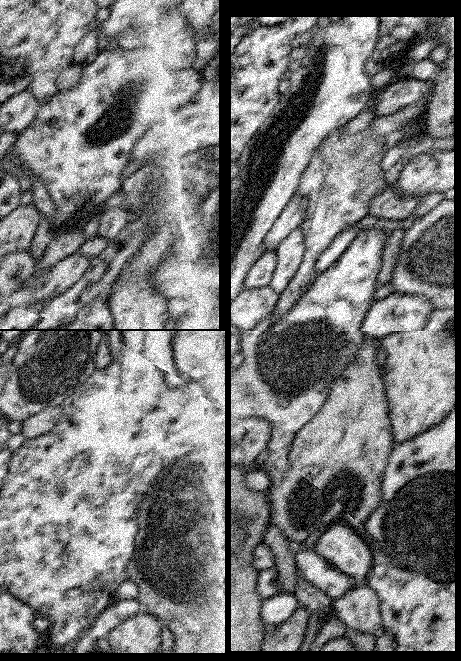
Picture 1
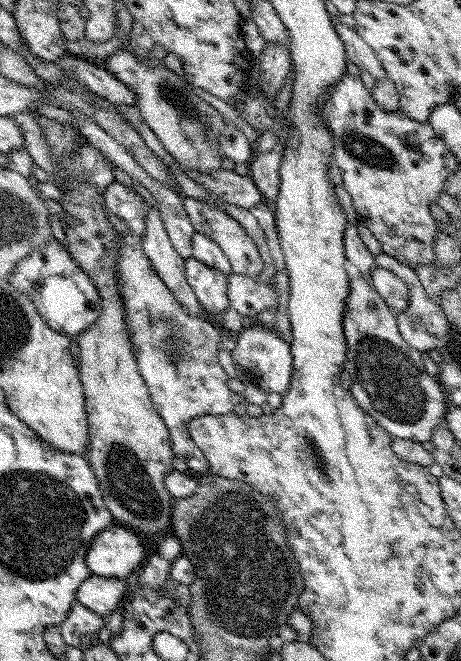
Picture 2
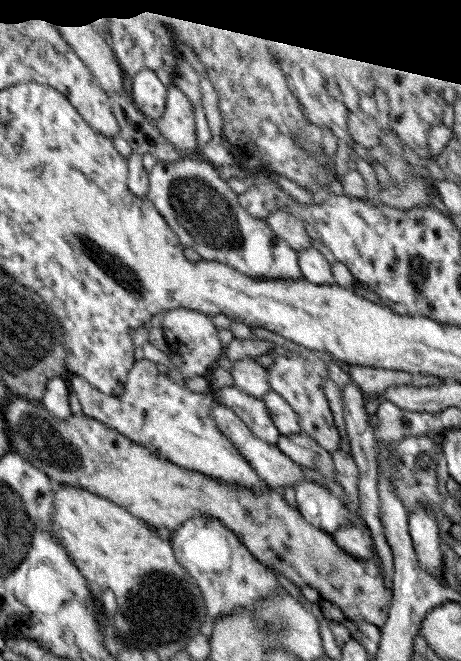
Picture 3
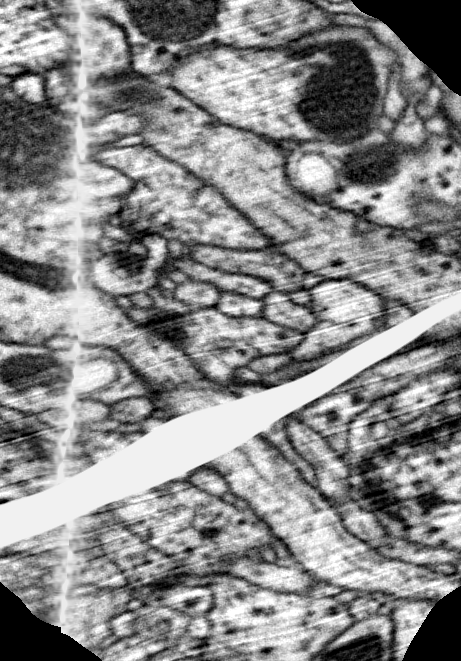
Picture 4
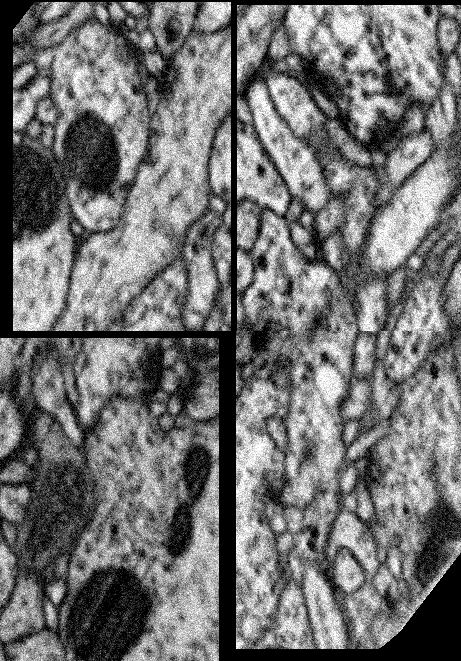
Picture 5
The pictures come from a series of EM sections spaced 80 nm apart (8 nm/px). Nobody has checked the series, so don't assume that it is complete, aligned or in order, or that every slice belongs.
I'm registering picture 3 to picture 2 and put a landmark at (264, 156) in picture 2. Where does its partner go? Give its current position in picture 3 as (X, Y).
(394, 387)

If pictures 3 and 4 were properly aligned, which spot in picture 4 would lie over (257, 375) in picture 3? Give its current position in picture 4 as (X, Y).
(198, 306)

